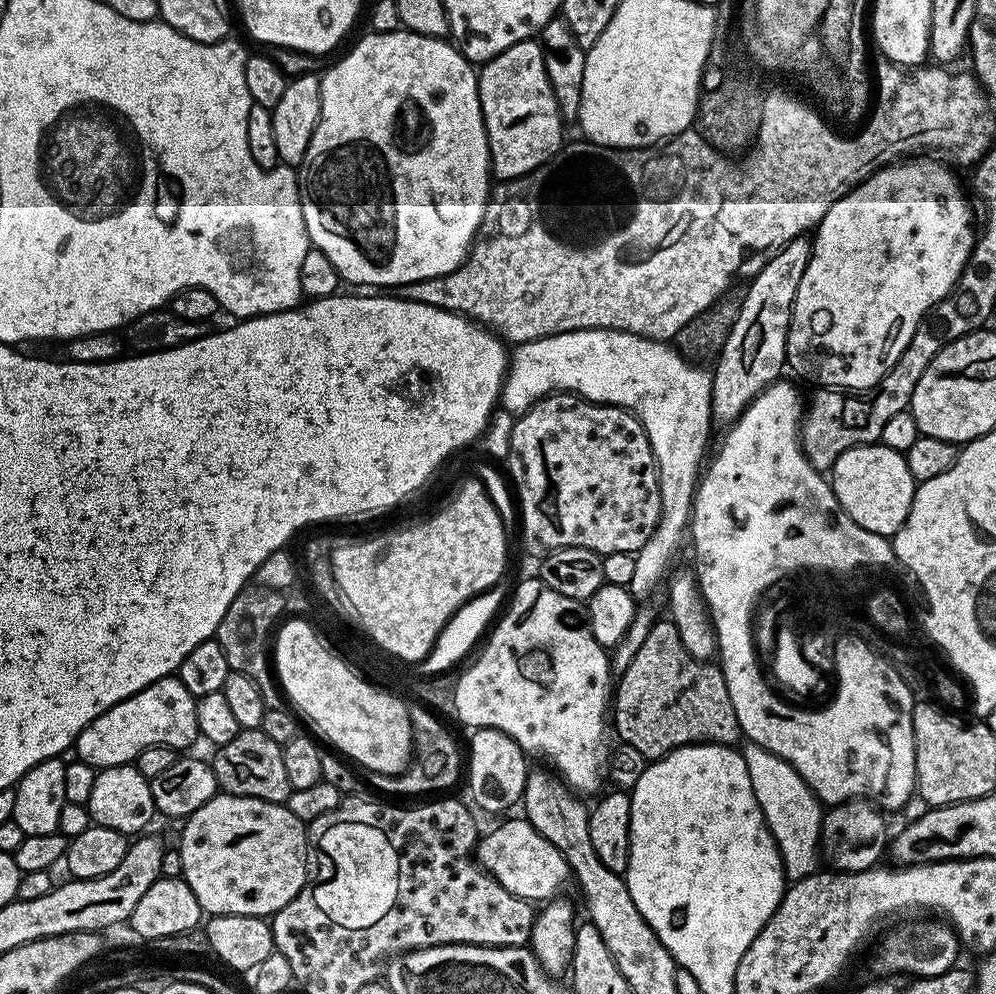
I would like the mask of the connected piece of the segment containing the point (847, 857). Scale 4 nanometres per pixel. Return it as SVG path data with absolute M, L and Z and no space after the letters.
M866 799L846 800L842 804L831 805L824 813L820 824L820 851L823 859L828 859L827 867L837 872L864 872L867 868L881 863L880 855L885 855L890 844L890 831L884 825L885 813L873 801Z

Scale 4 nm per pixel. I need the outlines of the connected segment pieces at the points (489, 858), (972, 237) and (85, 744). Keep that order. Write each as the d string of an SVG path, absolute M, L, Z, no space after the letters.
M523 818L508 820L497 826L493 832L479 837L475 856L479 863L510 894L529 902L548 902L561 895L560 887L570 880L568 863L557 848L550 846L534 826Z
M904 158L880 168L867 180L860 181L838 202L834 202L834 206L826 210L826 214L816 225L814 229L816 240L811 241L812 257L806 266L806 274L802 274L802 282L798 282L798 294L794 298L792 321L788 327L786 342L787 367L793 368L798 375L813 380L813 385L853 392L866 392L870 388L877 387L882 377L894 366L894 362L898 362L910 338L914 338L914 330L918 330L918 326L924 323L925 316L931 312L935 304L942 302L952 293L952 288L958 282L962 270L968 265L978 235L977 225L976 228L972 225L972 208L964 197L964 188L960 185L959 178L951 172L953 169L947 163L939 164L936 160L939 159Z
M175 675L163 676L158 682L98 714L98 718L94 718L94 722L87 724L78 734L74 745L75 755L99 770L133 763L136 756L150 746L191 749L188 747L200 736L196 702L197 697L192 696L186 686L182 686L179 678Z

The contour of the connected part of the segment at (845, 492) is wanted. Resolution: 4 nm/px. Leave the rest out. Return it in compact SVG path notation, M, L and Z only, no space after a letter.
M879 442L859 444L840 455L838 462L834 462L834 466L830 469L830 483L833 494L838 498L842 510L846 510L848 517L858 522L858 526L885 538L895 536L906 522L917 485L917 481L913 480L910 474L910 466L906 466L904 453L890 450Z

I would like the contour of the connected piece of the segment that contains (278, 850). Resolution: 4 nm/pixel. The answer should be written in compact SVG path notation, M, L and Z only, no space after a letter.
M217 794L183 821L184 833L178 847L182 854L182 879L194 890L201 909L212 916L246 914L271 917L303 890L310 876L310 849L305 825L283 804L271 804L258 798Z

